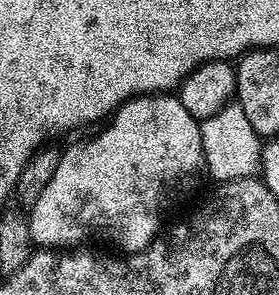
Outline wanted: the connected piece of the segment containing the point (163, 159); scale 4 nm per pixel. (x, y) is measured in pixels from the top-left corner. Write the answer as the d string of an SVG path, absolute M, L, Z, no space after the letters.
M177 95L133 97L109 117L106 126L91 140L82 140L59 155L56 174L52 174L48 186L44 186L40 198L29 209L31 238L39 249L70 250L81 245L78 243L85 236L103 236L123 253L143 252L163 231L162 215L181 196L190 196L201 186L206 172L202 126L184 110Z

